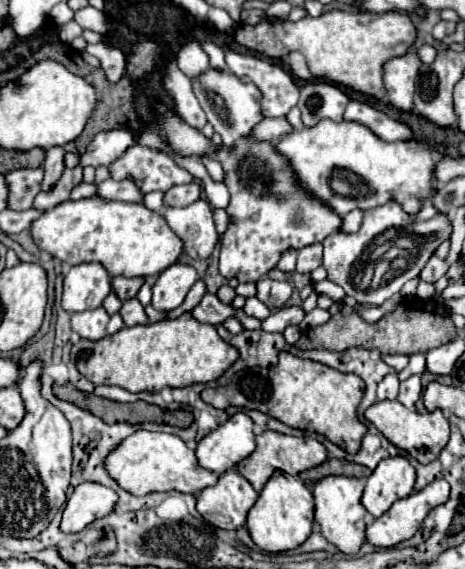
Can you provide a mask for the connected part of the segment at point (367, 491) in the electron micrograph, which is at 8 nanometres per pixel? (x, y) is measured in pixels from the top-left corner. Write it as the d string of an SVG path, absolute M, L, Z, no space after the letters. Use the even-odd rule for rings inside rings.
M394 456L382 460L366 482L362 496L364 508L374 518L380 518L396 500L406 498L412 492L414 480L416 472L406 458Z

